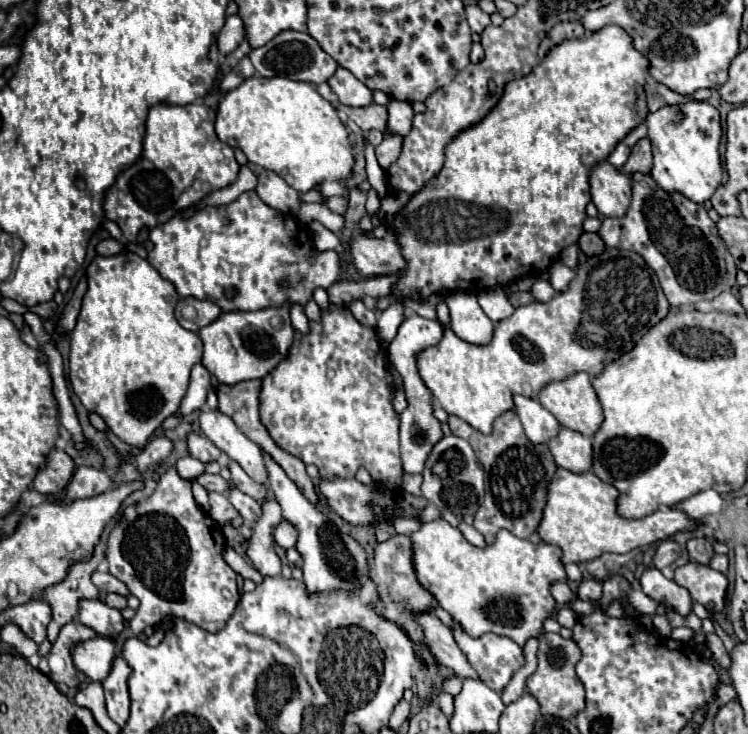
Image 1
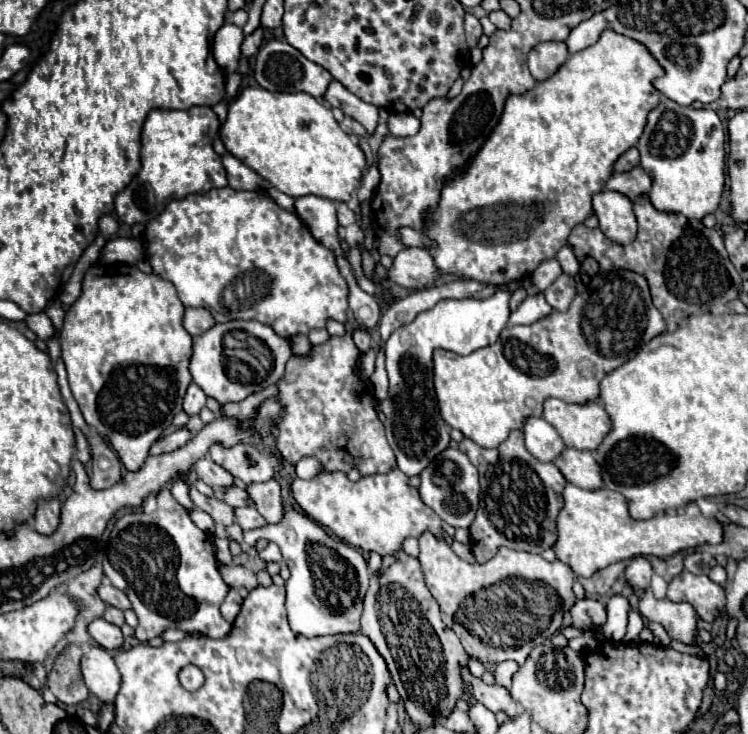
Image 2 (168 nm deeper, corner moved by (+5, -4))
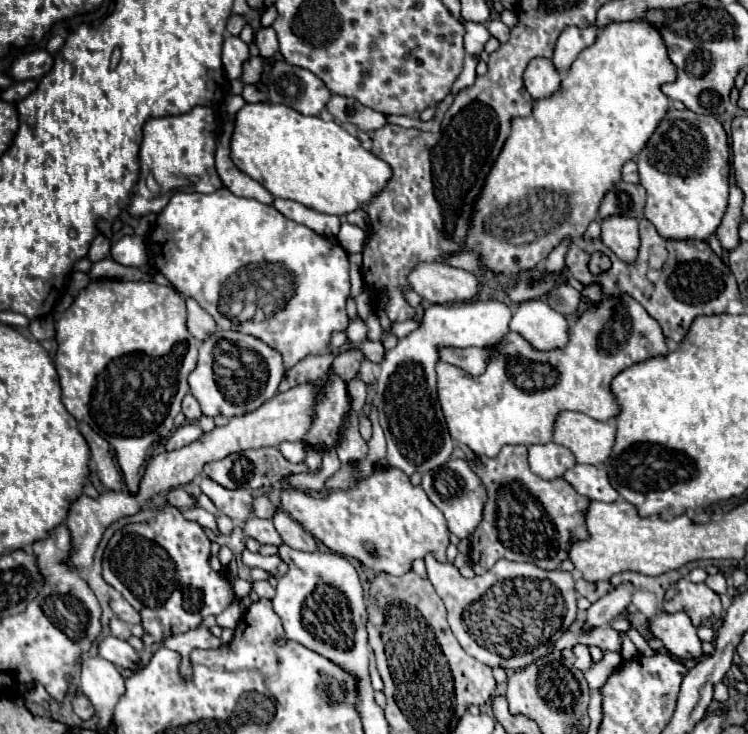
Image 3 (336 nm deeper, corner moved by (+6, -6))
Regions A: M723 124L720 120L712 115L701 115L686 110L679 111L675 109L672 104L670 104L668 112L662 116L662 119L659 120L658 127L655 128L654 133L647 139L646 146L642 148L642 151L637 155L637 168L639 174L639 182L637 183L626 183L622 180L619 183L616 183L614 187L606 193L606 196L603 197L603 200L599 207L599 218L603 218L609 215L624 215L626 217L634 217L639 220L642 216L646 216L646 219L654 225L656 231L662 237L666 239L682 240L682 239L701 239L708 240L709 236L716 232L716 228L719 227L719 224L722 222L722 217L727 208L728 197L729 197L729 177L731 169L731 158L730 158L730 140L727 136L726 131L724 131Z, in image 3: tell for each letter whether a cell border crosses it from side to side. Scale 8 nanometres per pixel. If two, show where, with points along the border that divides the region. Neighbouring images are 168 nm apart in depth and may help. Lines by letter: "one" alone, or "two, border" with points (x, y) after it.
A: two, border (639, 181), (646, 193), (643, 215)

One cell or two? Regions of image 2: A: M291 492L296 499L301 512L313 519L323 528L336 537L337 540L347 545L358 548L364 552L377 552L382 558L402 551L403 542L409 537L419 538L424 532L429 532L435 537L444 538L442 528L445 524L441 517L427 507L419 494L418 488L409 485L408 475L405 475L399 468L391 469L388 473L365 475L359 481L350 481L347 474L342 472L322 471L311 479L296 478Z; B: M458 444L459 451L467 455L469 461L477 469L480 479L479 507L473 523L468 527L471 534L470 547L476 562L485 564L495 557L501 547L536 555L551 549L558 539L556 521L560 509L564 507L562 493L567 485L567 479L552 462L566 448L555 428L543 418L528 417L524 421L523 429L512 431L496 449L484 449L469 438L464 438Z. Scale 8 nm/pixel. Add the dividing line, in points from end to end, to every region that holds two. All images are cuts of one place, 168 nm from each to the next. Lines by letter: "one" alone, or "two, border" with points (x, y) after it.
A: one
B: two, border (522, 430), (524, 446), (537, 459), (543, 462), (551, 462)

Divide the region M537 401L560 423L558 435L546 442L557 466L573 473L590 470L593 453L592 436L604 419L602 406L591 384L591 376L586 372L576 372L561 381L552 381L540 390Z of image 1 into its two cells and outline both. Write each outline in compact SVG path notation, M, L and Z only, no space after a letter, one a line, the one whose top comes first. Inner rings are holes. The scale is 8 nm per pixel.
M576 372L561 381L548 383L538 393L537 401L556 417L560 426L568 427L585 436L593 436L604 419L602 406L591 384L591 376L586 372Z
M560 426L558 435L546 442L557 466L573 473L590 470L592 463L592 436L585 436Z

